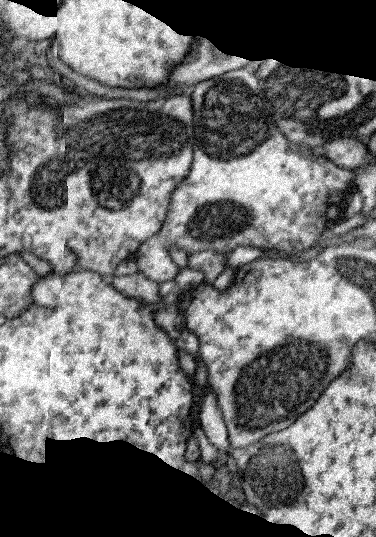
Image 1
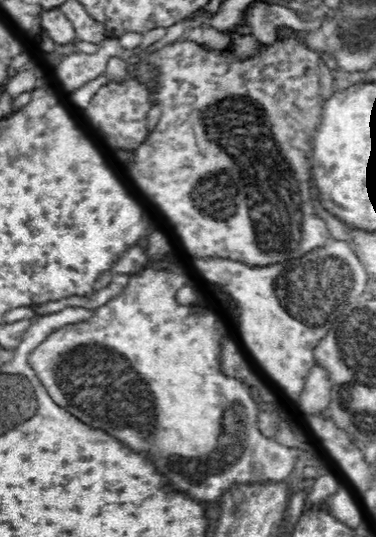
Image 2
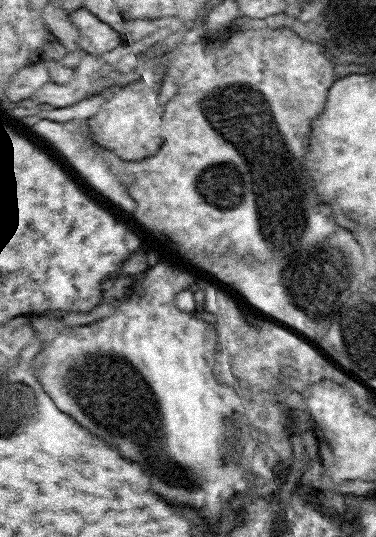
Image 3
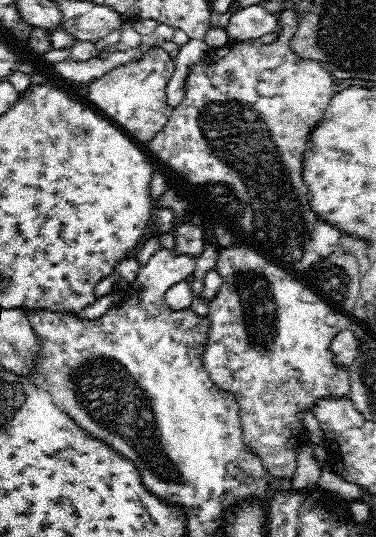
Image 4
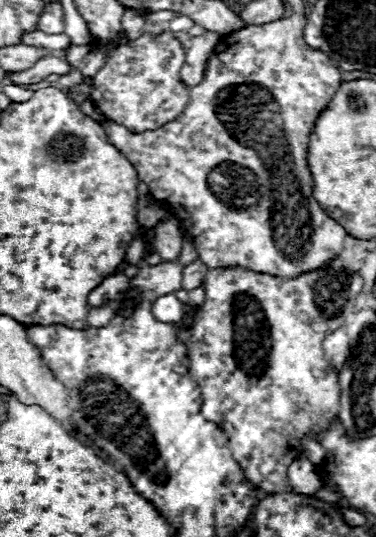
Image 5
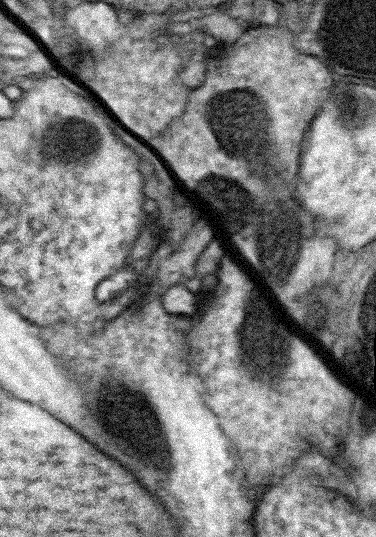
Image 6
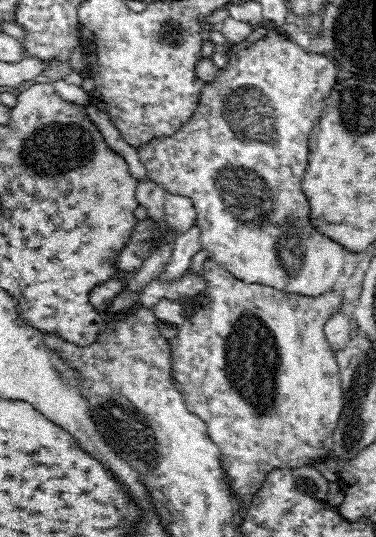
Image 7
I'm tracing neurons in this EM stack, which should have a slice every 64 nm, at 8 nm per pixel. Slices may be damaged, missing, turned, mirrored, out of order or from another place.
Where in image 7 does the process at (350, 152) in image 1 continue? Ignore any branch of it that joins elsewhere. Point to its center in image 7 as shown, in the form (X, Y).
(337, 331)

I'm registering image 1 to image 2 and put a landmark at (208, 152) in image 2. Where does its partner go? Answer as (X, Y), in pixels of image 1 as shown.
(74, 184)

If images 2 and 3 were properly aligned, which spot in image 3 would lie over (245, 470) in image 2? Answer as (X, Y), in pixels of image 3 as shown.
(245, 477)

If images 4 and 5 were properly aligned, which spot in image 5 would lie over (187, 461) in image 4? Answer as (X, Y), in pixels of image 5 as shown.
(181, 468)

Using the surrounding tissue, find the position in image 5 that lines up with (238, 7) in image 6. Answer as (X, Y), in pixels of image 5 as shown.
(241, 4)

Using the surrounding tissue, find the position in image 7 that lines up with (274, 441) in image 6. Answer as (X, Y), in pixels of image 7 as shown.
(262, 451)

